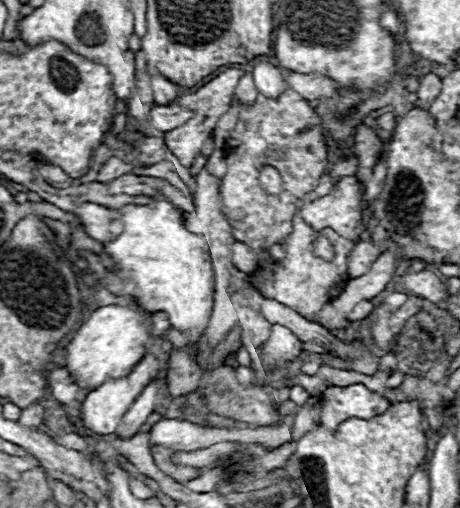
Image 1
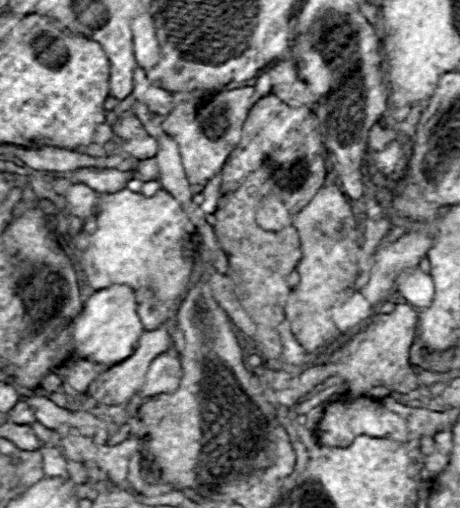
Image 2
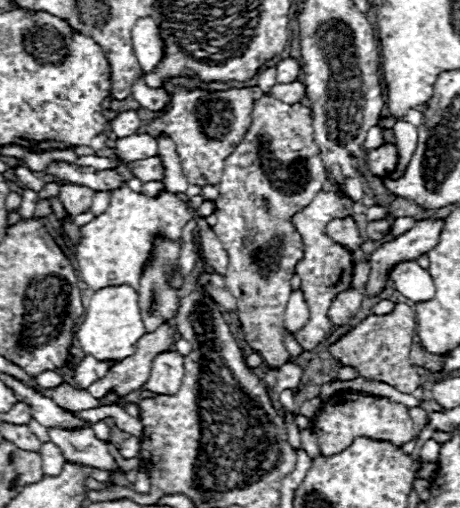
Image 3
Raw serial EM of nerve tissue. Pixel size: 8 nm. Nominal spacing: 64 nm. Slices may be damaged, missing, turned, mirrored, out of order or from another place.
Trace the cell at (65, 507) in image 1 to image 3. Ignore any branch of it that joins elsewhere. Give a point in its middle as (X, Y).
(53, 461)

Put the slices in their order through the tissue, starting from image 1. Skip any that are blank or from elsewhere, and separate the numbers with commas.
1, 2, 3

